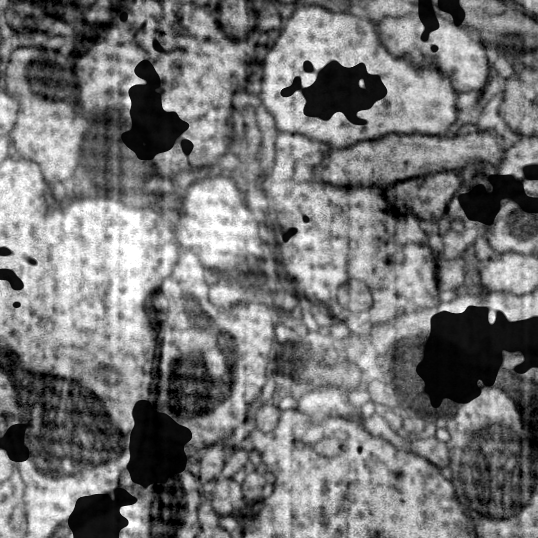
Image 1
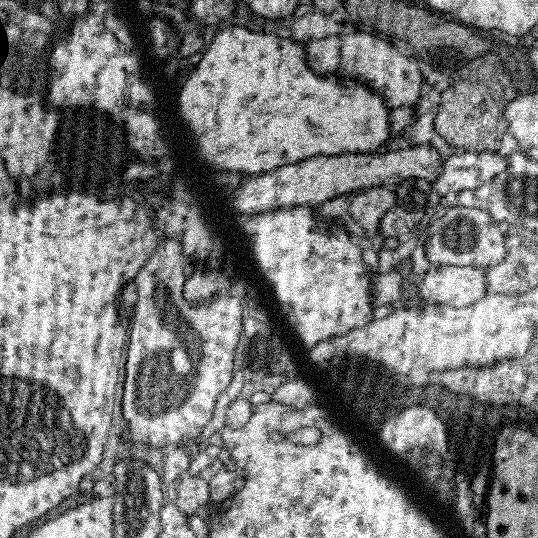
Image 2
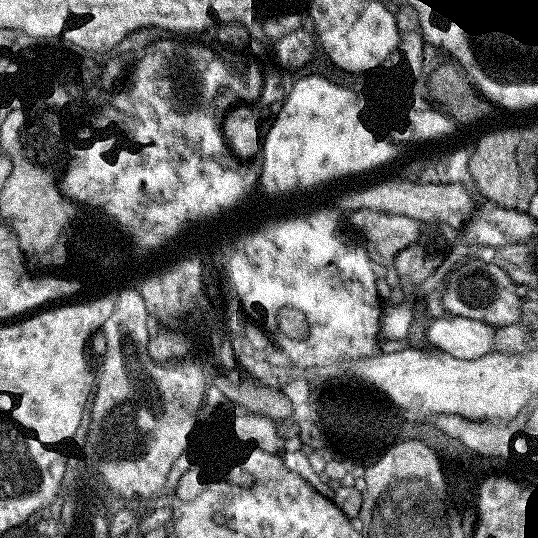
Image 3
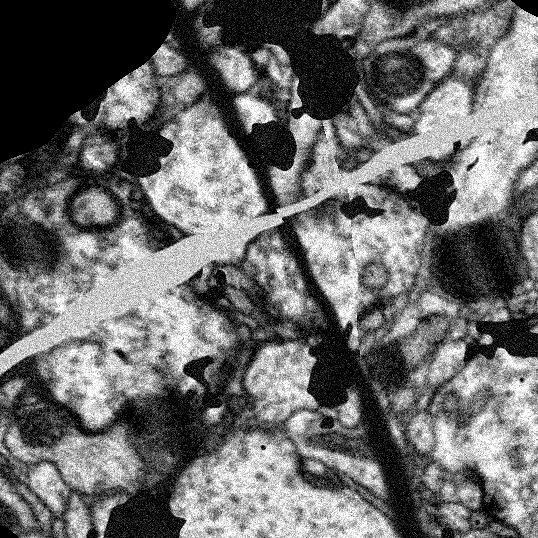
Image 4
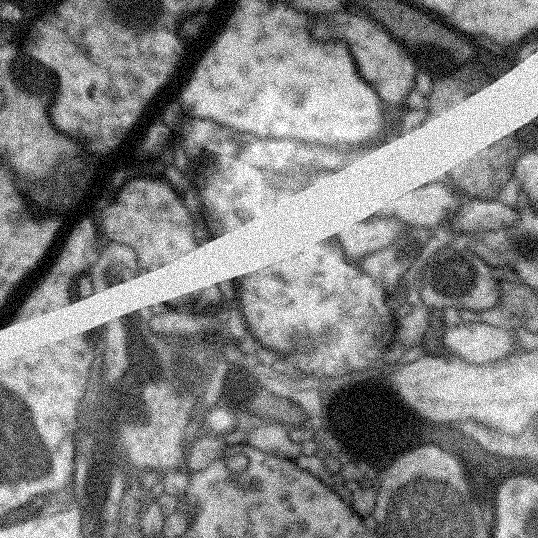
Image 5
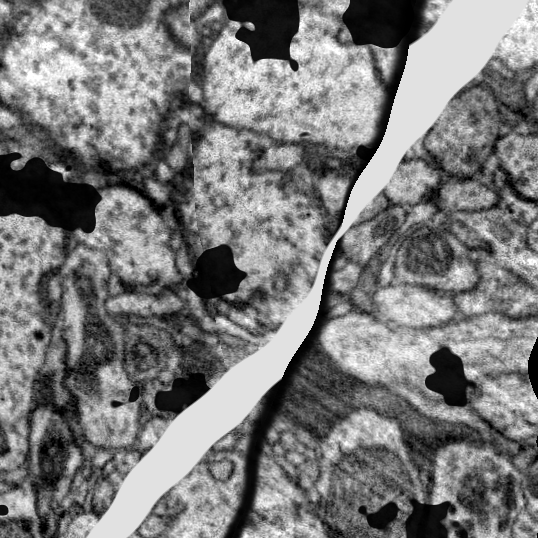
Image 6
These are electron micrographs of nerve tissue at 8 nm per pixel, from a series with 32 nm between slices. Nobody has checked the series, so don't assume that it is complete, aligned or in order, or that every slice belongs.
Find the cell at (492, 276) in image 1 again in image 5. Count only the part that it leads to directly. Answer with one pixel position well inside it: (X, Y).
(482, 343)

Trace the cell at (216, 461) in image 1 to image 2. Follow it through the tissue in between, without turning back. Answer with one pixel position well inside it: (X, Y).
(179, 462)

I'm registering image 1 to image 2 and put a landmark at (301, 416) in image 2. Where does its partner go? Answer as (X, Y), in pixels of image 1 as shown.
(323, 427)

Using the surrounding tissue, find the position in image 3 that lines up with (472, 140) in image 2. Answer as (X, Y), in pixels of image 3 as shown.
(501, 194)

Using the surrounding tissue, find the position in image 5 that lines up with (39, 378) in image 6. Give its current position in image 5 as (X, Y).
(82, 398)

